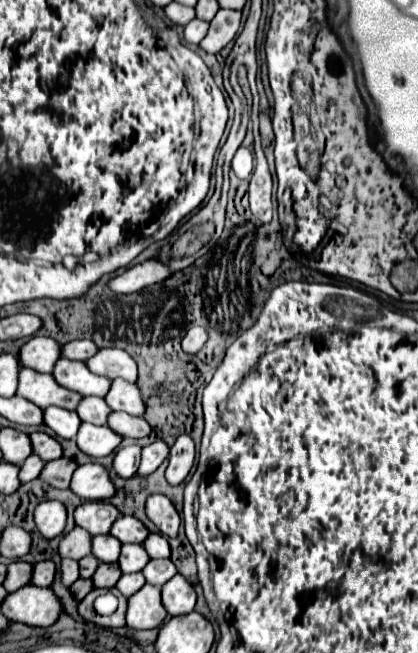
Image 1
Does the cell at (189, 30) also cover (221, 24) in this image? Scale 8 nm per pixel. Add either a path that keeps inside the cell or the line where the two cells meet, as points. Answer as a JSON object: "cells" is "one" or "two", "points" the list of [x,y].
{"cells":"two","points":[[199,46],[199,44],[204,40],[204,37],[207,37],[209,28],[211,28],[210,22]]}

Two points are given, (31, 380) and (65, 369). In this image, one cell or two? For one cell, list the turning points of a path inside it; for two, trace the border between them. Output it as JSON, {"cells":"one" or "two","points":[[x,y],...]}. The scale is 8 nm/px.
{"cells":"two","points":[[53,374],[56,378],[56,381],[59,382],[60,385],[66,386],[66,389],[76,390],[78,393],[83,394],[83,396]]}

